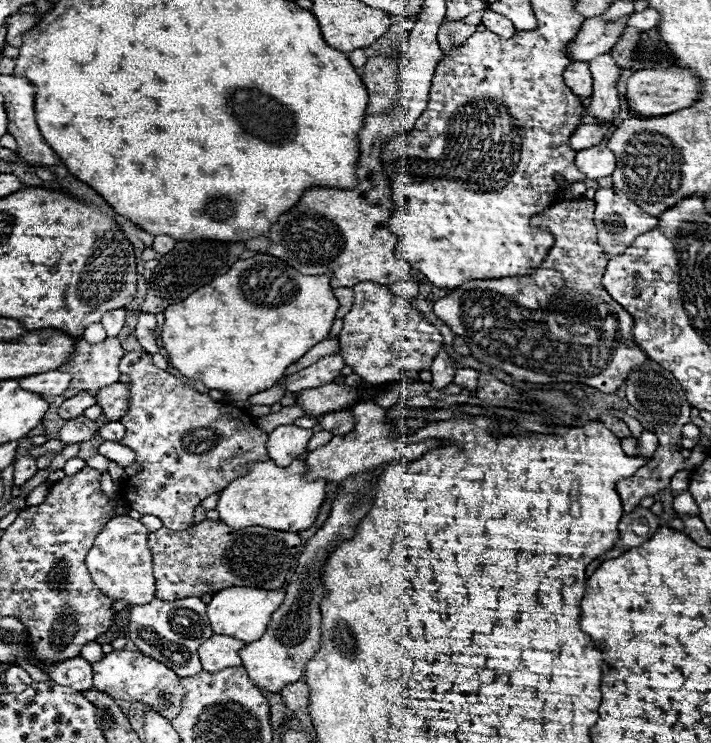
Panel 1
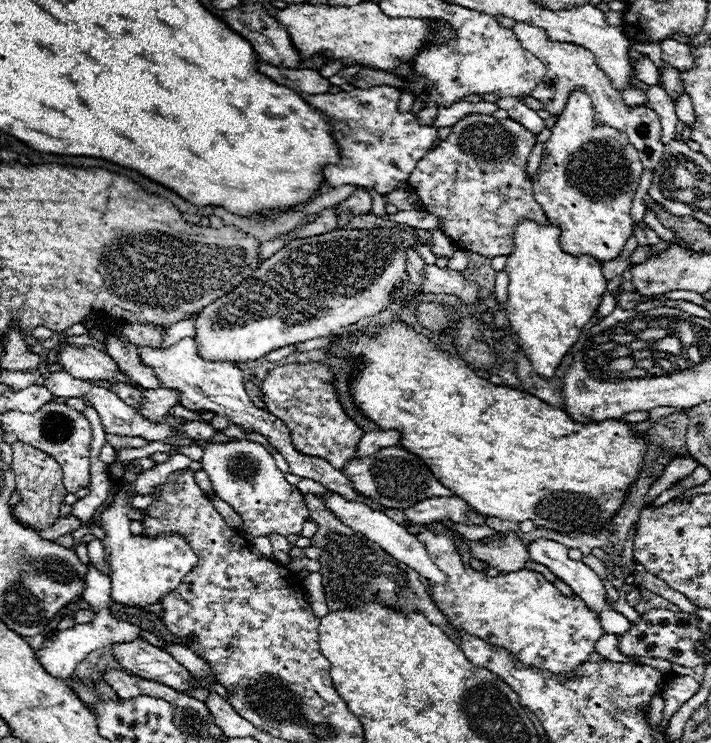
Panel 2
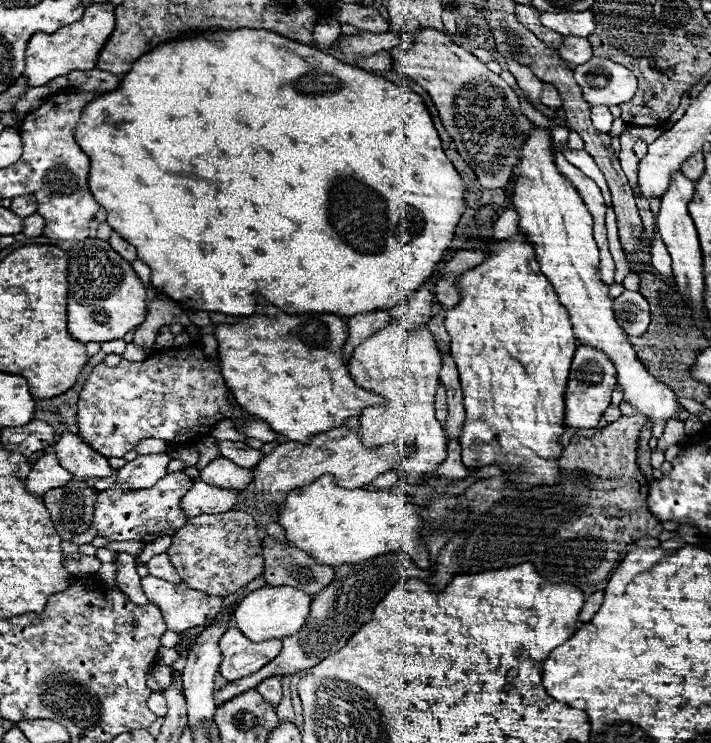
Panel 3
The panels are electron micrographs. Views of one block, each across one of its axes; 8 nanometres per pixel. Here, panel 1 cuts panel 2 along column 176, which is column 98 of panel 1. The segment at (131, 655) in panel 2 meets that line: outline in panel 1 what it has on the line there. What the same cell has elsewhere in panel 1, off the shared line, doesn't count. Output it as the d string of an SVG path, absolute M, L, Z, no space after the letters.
M114 650L112 654L106 654L100 662L94 662L92 668L94 668L94 688L110 694L112 698L120 698L126 702L142 702L160 712L168 720L174 720L182 710L182 698L186 694L184 686L180 684L182 678L176 676L174 670L144 656L142 652Z

